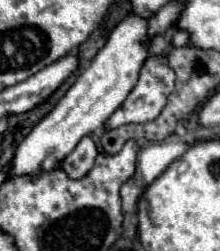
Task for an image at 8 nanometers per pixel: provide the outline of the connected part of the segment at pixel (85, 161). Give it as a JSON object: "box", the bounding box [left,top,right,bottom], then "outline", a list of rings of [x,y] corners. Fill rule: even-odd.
{"box":[62,137,98,179],"outline":[[[84,137],[76,149],[64,159],[62,163],[62,171],[70,177],[70,179],[80,179],[84,177],[92,167],[94,167],[94,159],[96,159],[98,151],[96,145],[90,137]]]}

